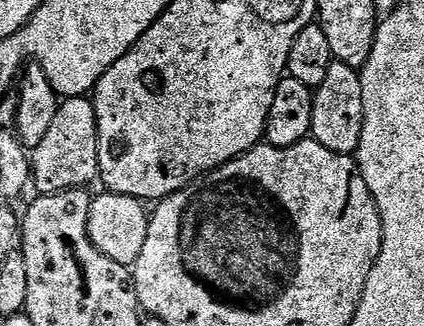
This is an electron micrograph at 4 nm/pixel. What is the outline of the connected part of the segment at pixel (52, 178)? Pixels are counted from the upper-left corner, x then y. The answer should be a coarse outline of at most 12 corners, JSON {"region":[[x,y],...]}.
{"region":[[88,97],[61,102],[31,152],[36,191],[87,188],[102,171]]}

